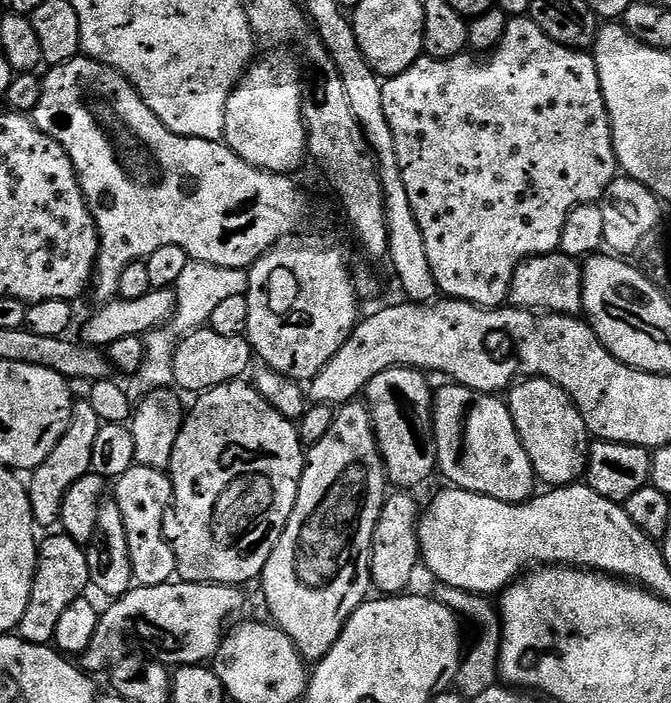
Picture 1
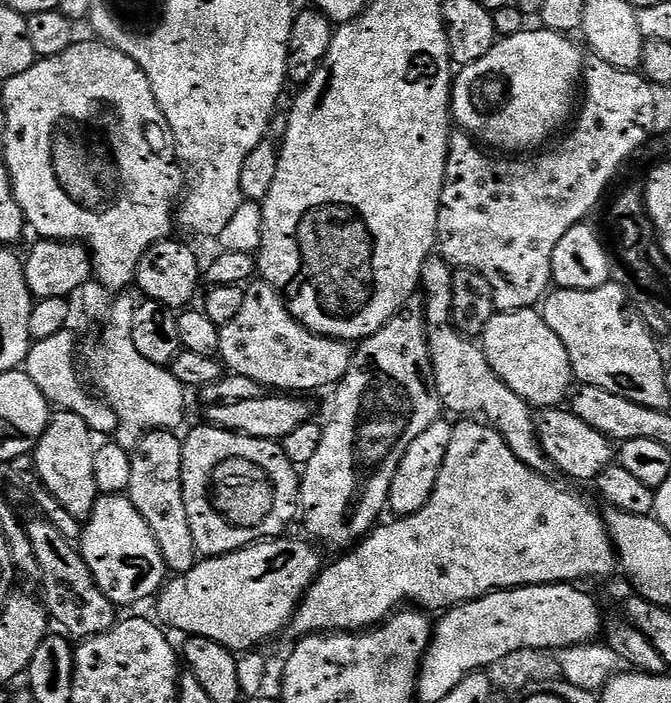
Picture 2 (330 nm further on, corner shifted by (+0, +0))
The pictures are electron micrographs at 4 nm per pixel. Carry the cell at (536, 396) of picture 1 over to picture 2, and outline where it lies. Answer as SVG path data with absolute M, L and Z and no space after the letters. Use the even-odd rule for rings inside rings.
M523 308L517 312L497 312L484 327L482 347L494 374L533 409L554 408L569 399L574 384L570 354L566 354L562 338L546 326L539 311Z

